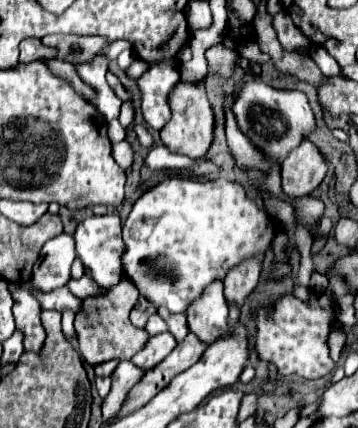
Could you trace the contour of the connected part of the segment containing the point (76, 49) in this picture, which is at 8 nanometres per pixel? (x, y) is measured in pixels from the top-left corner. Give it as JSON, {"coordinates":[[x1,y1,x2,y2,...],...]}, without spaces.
{"coordinates":[[48,36,48,42,44,42,44,44,58,46,58,50,60,50,58,58,64,62,70,62,70,64,86,62,98,52,106,52,110,60,116,60,118,54,124,48,128,48,126,40,116,40,116,42,108,44,104,38,96,38,96,36]]}

